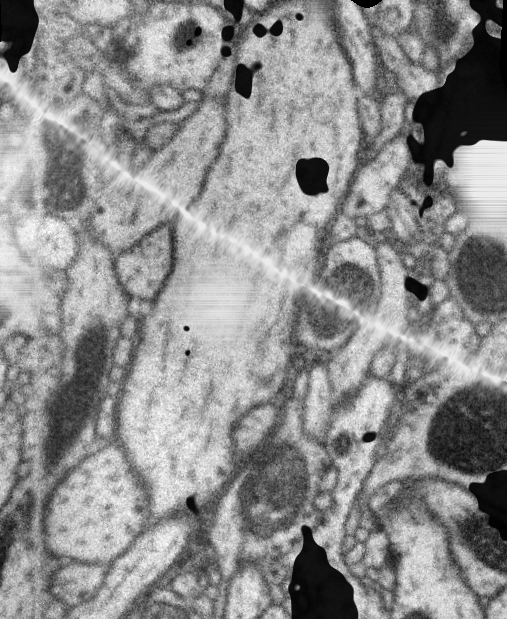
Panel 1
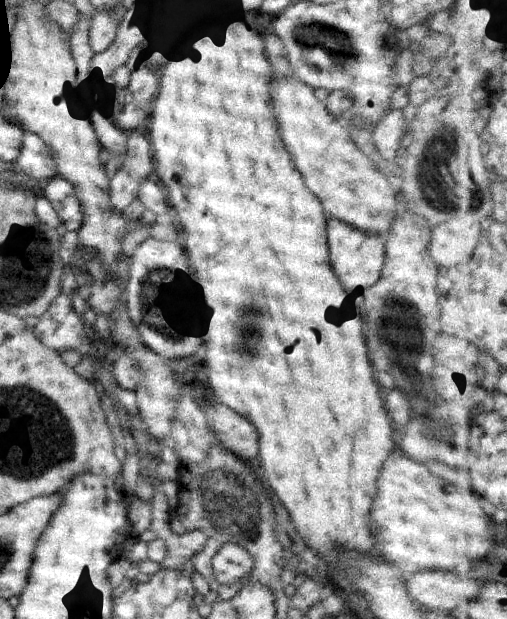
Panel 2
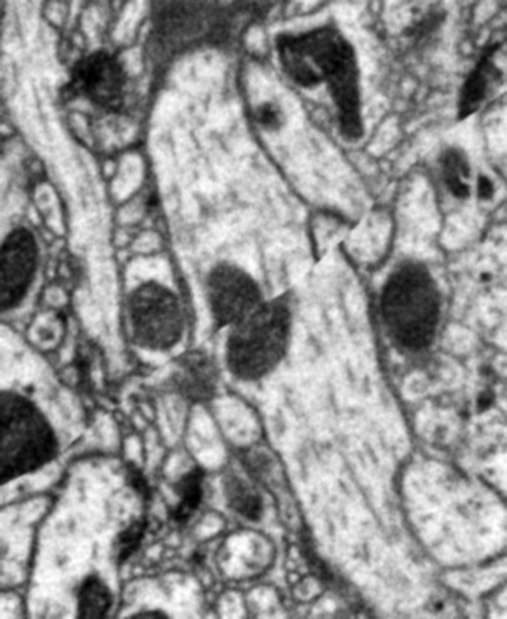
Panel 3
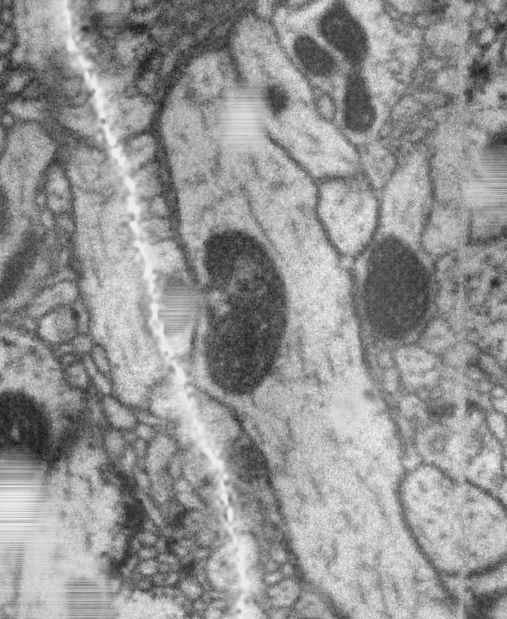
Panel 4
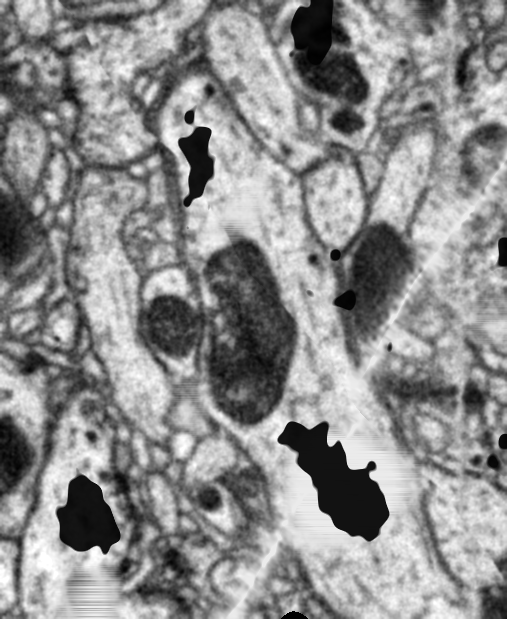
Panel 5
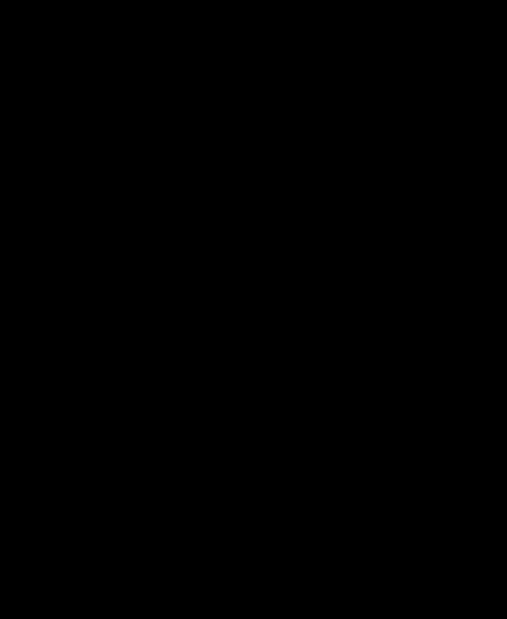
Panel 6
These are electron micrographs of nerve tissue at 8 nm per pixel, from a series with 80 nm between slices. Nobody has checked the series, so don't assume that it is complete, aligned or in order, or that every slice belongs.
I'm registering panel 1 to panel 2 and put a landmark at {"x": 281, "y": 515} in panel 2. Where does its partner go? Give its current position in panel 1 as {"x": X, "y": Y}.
{"x": 220, "y": 512}

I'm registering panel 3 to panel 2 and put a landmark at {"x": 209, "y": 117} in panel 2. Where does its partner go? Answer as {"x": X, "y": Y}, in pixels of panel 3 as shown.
{"x": 198, "y": 126}

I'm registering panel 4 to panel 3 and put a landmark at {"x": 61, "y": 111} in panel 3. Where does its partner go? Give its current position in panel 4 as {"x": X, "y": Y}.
{"x": 76, "y": 108}

